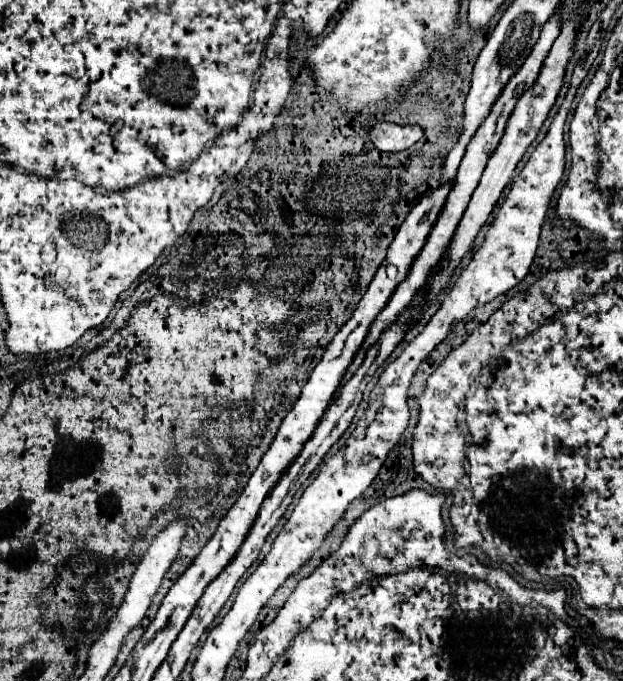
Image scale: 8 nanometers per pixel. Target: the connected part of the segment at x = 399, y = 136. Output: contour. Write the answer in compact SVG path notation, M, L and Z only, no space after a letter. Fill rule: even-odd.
M378 123L370 131L370 139L380 151L404 151L412 147L416 141L420 141L422 133L424 131L418 125L398 127L392 123Z

